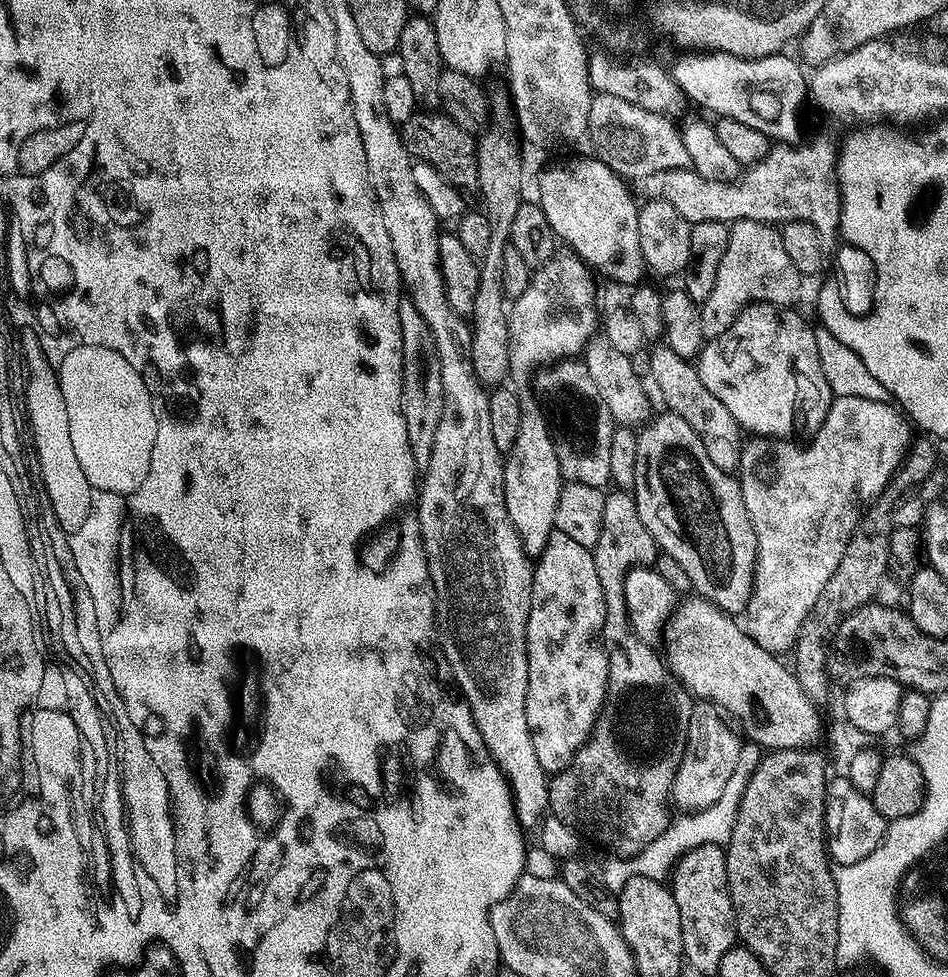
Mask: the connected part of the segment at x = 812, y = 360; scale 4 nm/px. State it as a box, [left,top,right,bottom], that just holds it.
[695,304,834,440]

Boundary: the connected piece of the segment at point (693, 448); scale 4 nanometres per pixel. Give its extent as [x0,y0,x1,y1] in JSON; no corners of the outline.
[631,411,756,614]

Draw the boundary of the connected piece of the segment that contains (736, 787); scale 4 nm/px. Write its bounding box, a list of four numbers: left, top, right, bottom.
[602,742,761,894]

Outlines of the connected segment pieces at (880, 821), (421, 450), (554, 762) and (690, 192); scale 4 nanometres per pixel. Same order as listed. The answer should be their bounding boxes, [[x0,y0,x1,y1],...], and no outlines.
[[824,775,889,865],[400,298,444,470],[526,528,608,774],[639,136,840,238]]

